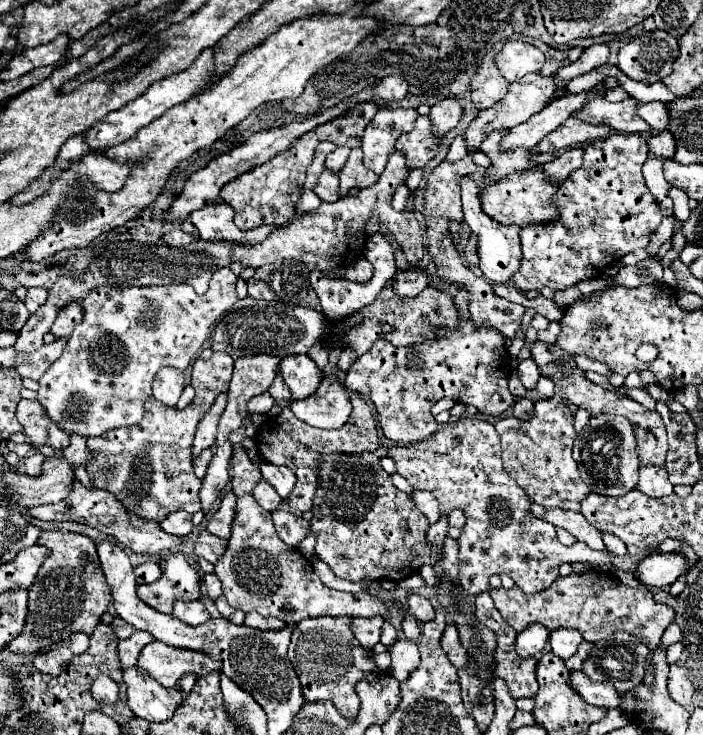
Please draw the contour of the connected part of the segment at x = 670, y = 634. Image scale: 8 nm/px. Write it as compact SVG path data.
M670 623L668 625L668 629L664 631L664 635L662 635L662 641L660 641L660 647L668 647L668 645L672 645L672 643L676 643L676 641L683 641L684 633L682 629L676 625L676 623Z

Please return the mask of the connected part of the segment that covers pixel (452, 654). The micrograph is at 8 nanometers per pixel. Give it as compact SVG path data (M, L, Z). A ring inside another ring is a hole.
M448 625L448 627L444 629L444 635L442 635L442 649L446 651L446 655L448 655L448 659L452 661L454 667L458 667L458 669L468 667L470 661L468 661L466 651L464 651L462 645L460 645L458 631L456 631L454 625Z

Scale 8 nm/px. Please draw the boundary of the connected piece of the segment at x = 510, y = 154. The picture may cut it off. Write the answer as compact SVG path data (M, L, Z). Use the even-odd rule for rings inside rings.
M510 129L504 131L492 131L492 135L488 135L484 139L484 143L480 145L480 151L490 159L490 167L484 171L484 181L482 181L482 189L490 187L492 183L500 183L504 181L508 175L514 173L524 173L524 171L532 171L536 167L536 163L532 163L532 155L540 155L540 151L532 149L516 149L516 151L504 151L500 147L500 141L504 139L504 135L508 135Z

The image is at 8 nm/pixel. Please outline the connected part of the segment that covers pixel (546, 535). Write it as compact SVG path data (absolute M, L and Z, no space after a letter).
M464 417L454 423L446 423L444 429L436 431L428 437L424 443L414 443L408 447L392 445L388 449L388 457L394 459L396 471L414 487L430 491L436 501L440 503L440 515L446 515L454 509L464 511L466 525L462 529L462 535L458 537L458 561L460 561L460 585L472 593L480 595L488 591L488 579L494 573L506 573L512 577L512 581L524 591L524 593L538 593L542 589L548 589L552 581L558 577L558 569L562 563L590 563L598 571L610 571L612 561L608 553L592 551L585 543L577 541L574 545L565 546L556 539L556 527L544 519L536 519L530 513L532 501L528 495L524 495L524 489L508 477L508 473L502 467L502 455L500 455L500 437L496 435L496 429L492 423L478 419L478 417Z

